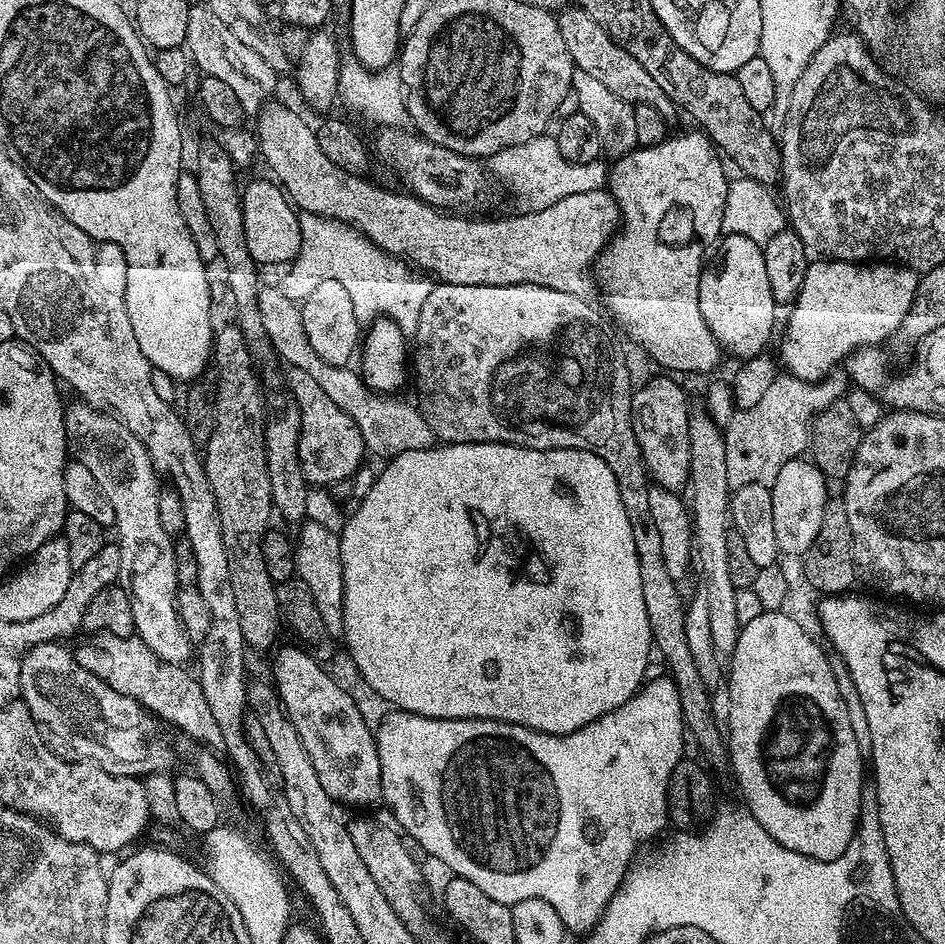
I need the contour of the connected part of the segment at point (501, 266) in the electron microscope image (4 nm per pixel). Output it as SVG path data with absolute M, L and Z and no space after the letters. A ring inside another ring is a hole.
M265 103L258 113L258 119L260 119L260 125L254 128L254 135L258 141L259 155L262 160L264 156L269 170L273 172L271 175L275 177L280 188L287 193L288 199L300 212L313 212L315 216L327 216L333 220L340 221L342 224L352 225L361 236L371 240L383 252L407 262L413 269L435 278L441 284L457 284L458 286L533 284L534 286L550 286L550 290L564 290L566 294L587 297L589 295L588 291L591 288L593 291L594 288L594 265L596 259L604 251L620 223L620 207L616 204L615 198L607 187L599 188L598 190L586 190L586 194L570 194L570 198L561 198L559 202L554 202L554 206L546 206L546 210L538 210L537 212L521 211L519 213L520 216L504 216L501 220L467 220L464 217L467 215L449 214L447 211L436 208L433 204L425 204L423 200L419 200L418 197L409 194L407 191L391 192L388 188L379 188L378 185L371 184L368 178L364 176L355 176L346 170L342 170L342 166L334 166L334 162L330 162L330 158L326 158L326 154L322 154L322 146L318 146L313 125L304 124L303 118L294 109L287 108L284 104Z

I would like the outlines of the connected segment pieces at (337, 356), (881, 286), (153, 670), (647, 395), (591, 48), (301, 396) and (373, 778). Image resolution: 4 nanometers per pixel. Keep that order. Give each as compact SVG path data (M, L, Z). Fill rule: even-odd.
M329 277L317 284L314 294L301 301L303 329L314 352L326 362L336 367L345 367L363 339L365 330L375 321L373 316L360 316L355 309L353 293L343 280Z
M820 258L809 263L802 290L791 305L788 316L788 329L784 332L784 364L797 380L815 382L835 373L835 368L845 363L857 348L877 346L883 340L891 341L896 335L902 318L914 302L918 276L907 266L897 266L892 262L849 262Z
M101 632L89 635L87 639L89 640L86 667L90 674L114 686L118 694L134 698L153 716L166 724L173 724L178 731L185 732L190 739L196 740L192 742L197 745L223 745L224 739L218 730L218 722L214 722L210 706L206 706L206 694L202 694L199 679L193 673L191 676L187 667L159 660L135 635L116 637L108 632Z
M660 374L632 393L632 425L648 475L659 487L680 490L690 480L690 405L679 379Z
M575 6L565 7L558 15L559 29L562 40L570 51L573 65L581 72L590 74L592 78L601 82L612 94L631 105L646 104L658 110L665 120L677 115L678 109L673 101L662 91L662 86L654 81L649 73L637 61L634 56L626 51L620 44L614 42L606 30L598 25L598 22L586 15L581 8Z
M292 374L286 388L301 416L297 454L307 483L312 486L333 486L355 477L356 471L365 463L364 456L366 457L364 439L358 426L337 404L326 398L322 386L318 386L314 378Z
M280 648L276 652L276 661L270 664L270 676L274 681L276 695L284 706L284 713L290 718L294 730L298 730L298 738L310 754L310 762L314 762L314 774L318 774L318 782L322 782L322 790L330 794L342 806L348 804L372 804L384 795L380 781L380 763L376 749L376 737L373 729L368 728L356 700L311 656L311 651L303 652L300 648Z

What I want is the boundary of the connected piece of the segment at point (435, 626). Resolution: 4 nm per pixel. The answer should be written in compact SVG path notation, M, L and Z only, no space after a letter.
M441 443L431 448L419 448L403 452L391 457L383 469L377 471L376 481L368 492L359 497L360 505L352 517L343 521L338 533L342 550L342 574L344 575L344 634L343 643L348 643L348 652L360 671L360 676L381 696L392 703L393 709L401 712L422 714L426 718L478 718L479 720L497 720L512 724L512 708L522 708L532 712L530 730L545 732L551 736L565 736L574 730L582 730L582 726L590 726L602 714L610 714L622 702L626 702L639 692L645 683L644 671L648 668L648 655L653 655L654 645L650 634L650 618L646 618L646 601L642 599L642 578L638 574L638 554L634 546L634 530L630 530L630 518L626 518L626 506L622 506L622 494L618 490L618 478L614 470L598 454L590 450L577 448L555 448L554 450L536 450L535 448L519 448L517 444L450 444Z

